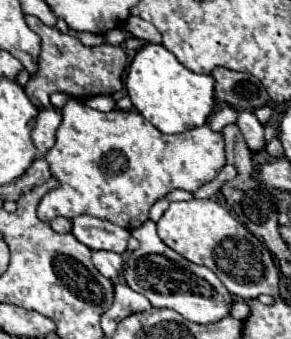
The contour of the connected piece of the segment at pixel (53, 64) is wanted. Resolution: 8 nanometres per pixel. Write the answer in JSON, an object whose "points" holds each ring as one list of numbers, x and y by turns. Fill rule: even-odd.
{"points":[[25,16,29,28,41,36,41,54,37,74,25,84,25,94,37,108,51,108,49,96,53,92,65,92,75,98,91,98,99,94,113,94,123,88,121,74,127,66,127,54,121,46,101,44,101,46,83,46,79,38,63,34,57,26,45,26,35,16]]}

